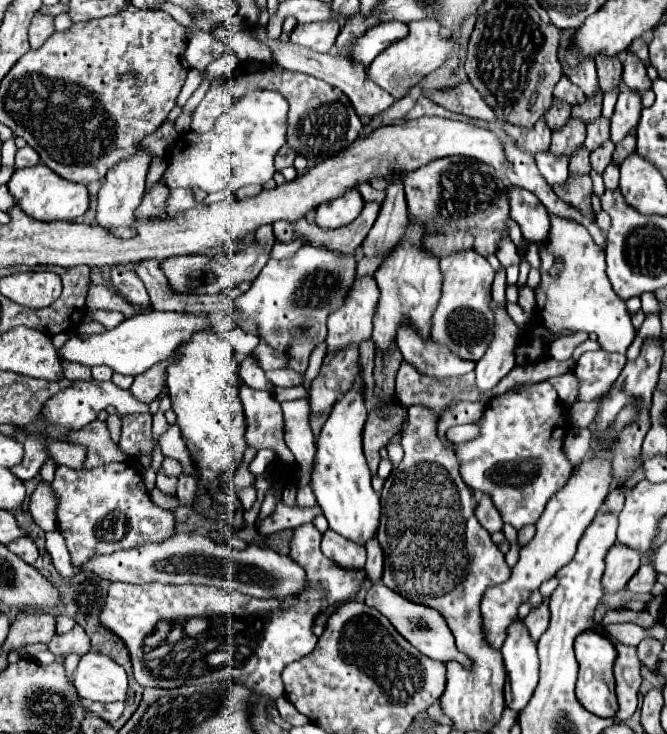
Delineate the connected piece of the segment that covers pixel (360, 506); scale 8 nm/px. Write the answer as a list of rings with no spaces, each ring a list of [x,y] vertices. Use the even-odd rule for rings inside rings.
[[[358,378],[352,384],[352,388],[334,404],[320,436],[316,438],[316,454],[314,454],[314,472],[312,472],[312,480],[310,480],[310,488],[318,500],[318,506],[322,508],[330,528],[358,544],[366,544],[378,528],[378,518],[380,518],[380,498],[378,494],[372,490],[370,484],[370,468],[366,464],[364,452],[362,452],[362,430],[364,430],[364,422],[368,418],[368,410],[362,398],[362,378]]]

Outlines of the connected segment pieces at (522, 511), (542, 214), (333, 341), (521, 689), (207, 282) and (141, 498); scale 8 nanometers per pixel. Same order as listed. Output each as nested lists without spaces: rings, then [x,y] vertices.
[[[548,382],[522,388],[522,392],[504,392],[494,396],[478,420],[480,438],[458,444],[462,462],[460,474],[476,492],[488,492],[502,514],[502,520],[514,528],[536,524],[546,502],[566,484],[572,464],[564,454],[568,434],[568,412],[556,390]]]
[[[510,186],[510,218],[520,224],[526,240],[544,242],[550,228],[550,218],[544,204],[528,190]]]
[[[374,276],[354,278],[346,302],[328,316],[328,352],[338,352],[346,344],[360,344],[370,338],[378,296]]]
[[[520,618],[514,620],[506,630],[502,656],[510,682],[510,690],[506,692],[506,706],[514,712],[520,712],[532,698],[538,684],[536,642],[530,638],[530,632]]]
[[[254,244],[248,246],[240,254],[232,254],[226,258],[208,258],[208,256],[172,256],[160,262],[160,270],[170,282],[170,290],[174,294],[218,294],[230,286],[240,282],[252,282],[258,272],[268,262],[268,252],[262,252]]]
[[[128,462],[104,464],[92,470],[58,466],[52,492],[58,500],[58,532],[64,536],[76,568],[96,554],[112,554],[148,542],[162,542],[174,534],[172,512],[158,508],[150,500],[142,472]]]

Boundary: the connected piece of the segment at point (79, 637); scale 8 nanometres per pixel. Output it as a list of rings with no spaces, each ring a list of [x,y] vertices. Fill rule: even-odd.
[[[76,624],[70,632],[56,634],[50,640],[48,648],[54,654],[78,654],[78,656],[84,656],[86,652],[90,652],[90,638],[82,630],[82,626]]]

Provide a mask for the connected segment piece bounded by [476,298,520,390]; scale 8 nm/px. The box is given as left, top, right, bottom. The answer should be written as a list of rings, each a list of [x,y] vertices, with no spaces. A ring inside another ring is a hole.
[[[490,298],[490,310],[494,312],[496,328],[486,354],[476,364],[476,384],[480,390],[494,388],[514,368],[514,348],[520,336],[520,330],[508,316],[504,304],[496,304]]]

